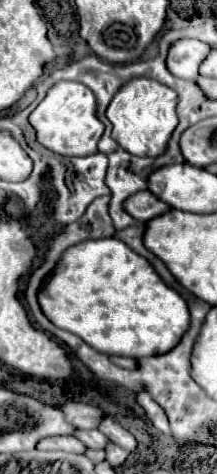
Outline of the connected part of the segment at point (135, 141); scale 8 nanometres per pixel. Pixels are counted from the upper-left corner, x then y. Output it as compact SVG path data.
M137 76L119 88L119 92L111 98L107 106L105 116L113 124L113 140L121 148L135 156L157 156L165 152L171 132L177 126L175 106L177 94L169 86L153 78Z

